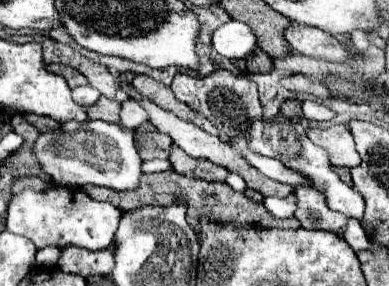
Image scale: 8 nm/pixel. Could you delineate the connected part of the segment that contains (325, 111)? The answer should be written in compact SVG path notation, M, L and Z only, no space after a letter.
M306 100L302 104L302 108L304 108L304 116L308 120L314 120L314 122L326 122L326 120L332 120L334 118L334 110L326 108L324 104L318 104L314 100Z

